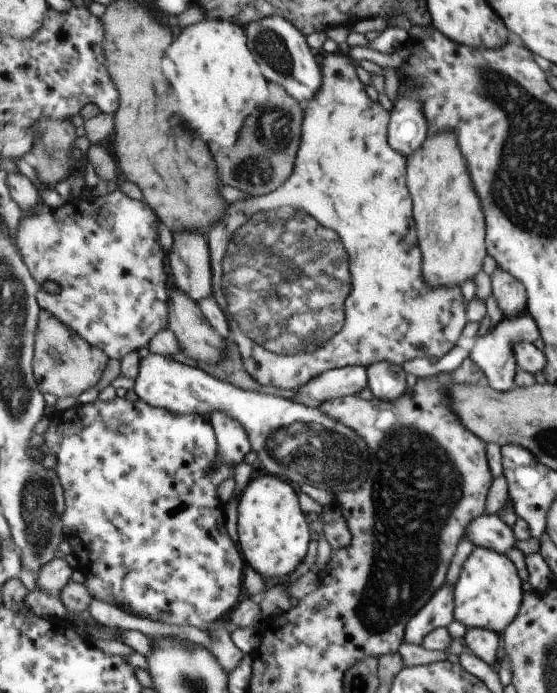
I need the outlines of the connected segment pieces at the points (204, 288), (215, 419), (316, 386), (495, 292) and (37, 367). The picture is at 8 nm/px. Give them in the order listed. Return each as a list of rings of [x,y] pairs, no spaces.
[[[178,231],[173,238],[168,254],[175,288],[199,304],[214,295],[208,240],[195,231]]]
[[[217,412],[209,416],[218,443],[218,466],[237,467],[252,451],[245,428],[227,414]]]
[[[346,365],[323,372],[303,387],[295,390],[292,401],[314,408],[330,399],[358,394],[368,385],[367,368]]]
[[[498,267],[490,277],[491,295],[501,310],[502,319],[519,317],[526,310],[525,292],[522,285]]]
[[[43,310],[36,333],[36,351],[33,369],[41,393],[57,392],[58,398],[77,397],[101,380],[109,356],[101,348],[88,344],[68,325]]]

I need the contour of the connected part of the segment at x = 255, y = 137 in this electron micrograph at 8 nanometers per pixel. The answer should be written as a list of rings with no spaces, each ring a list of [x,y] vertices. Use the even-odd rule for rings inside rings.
[[[268,83],[267,90],[267,100],[259,106],[257,114],[247,118],[237,148],[223,156],[219,152],[215,154],[217,166],[221,168],[221,180],[251,197],[272,192],[285,182],[285,178],[291,172],[293,156],[299,142],[299,104],[293,98],[289,98],[277,84]]]

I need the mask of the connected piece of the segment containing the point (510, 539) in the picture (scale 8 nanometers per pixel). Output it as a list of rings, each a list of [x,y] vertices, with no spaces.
[[[487,513],[474,519],[463,537],[467,537],[475,547],[491,549],[503,555],[515,544],[512,528],[499,520],[497,514]]]

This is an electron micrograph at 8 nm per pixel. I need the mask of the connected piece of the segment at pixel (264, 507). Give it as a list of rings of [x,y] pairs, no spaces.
[[[265,472],[255,474],[242,493],[238,507],[238,530],[242,554],[264,580],[293,572],[308,552],[307,522],[299,508],[295,490],[281,478]]]

